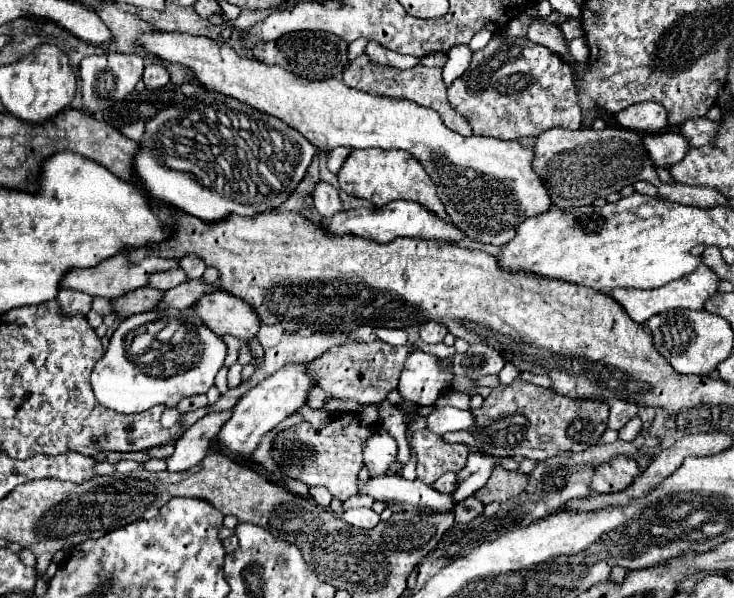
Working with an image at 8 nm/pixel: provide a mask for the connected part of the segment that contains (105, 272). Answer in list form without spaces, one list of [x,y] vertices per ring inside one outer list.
[[[134,249],[128,255],[114,255],[104,259],[102,263],[94,265],[94,267],[86,267],[86,269],[70,269],[62,275],[60,279],[60,287],[62,289],[72,289],[72,291],[84,291],[88,295],[100,295],[100,297],[118,297],[124,295],[126,291],[132,291],[136,287],[144,287],[148,283],[148,275],[154,271],[166,271],[170,267],[178,267],[178,261],[170,261],[170,259],[160,259],[150,255],[148,249]]]

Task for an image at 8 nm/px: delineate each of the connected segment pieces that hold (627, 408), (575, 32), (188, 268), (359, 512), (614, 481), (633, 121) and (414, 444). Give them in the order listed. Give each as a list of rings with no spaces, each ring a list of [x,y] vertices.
[[[591,397],[590,400],[603,401],[610,405],[610,419],[608,419],[610,429],[622,429],[638,413],[638,405],[632,405],[632,403],[626,403],[626,401],[602,399],[602,397]]]
[[[566,19],[560,23],[560,29],[564,33],[564,39],[570,41],[570,39],[576,39],[576,37],[582,37],[582,29],[580,29],[580,23],[576,19]]]
[[[194,255],[182,257],[182,259],[180,259],[180,267],[184,269],[184,273],[186,273],[186,277],[188,277],[190,281],[192,281],[192,279],[200,279],[202,273],[204,273],[204,269],[206,269],[204,261],[198,259],[198,257],[194,257]]]
[[[348,509],[342,513],[342,519],[358,529],[372,529],[380,523],[380,515],[374,509]]]
[[[620,457],[598,467],[590,487],[594,493],[618,493],[624,491],[638,475],[640,475],[638,463],[634,459]]]
[[[644,101],[626,107],[616,115],[616,123],[624,129],[644,131],[644,133],[658,133],[666,127],[666,111],[662,105]]]
[[[430,429],[414,431],[408,435],[410,447],[416,455],[416,475],[420,481],[432,485],[446,471],[460,471],[468,459],[466,443],[446,443]]]

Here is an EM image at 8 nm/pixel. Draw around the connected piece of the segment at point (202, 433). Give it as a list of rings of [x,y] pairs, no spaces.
[[[230,411],[208,413],[206,417],[196,421],[190,429],[186,429],[184,435],[180,435],[180,439],[176,441],[174,453],[166,459],[168,471],[172,473],[188,471],[192,465],[198,465],[206,457],[210,437],[216,437],[216,433],[220,431],[222,423],[226,423],[228,417]]]

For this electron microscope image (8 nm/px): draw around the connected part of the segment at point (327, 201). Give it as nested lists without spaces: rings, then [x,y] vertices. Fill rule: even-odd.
[[[320,181],[312,195],[314,195],[314,207],[316,207],[316,211],[320,213],[322,219],[330,219],[336,213],[344,211],[344,203],[342,203],[336,187],[332,187],[330,183]]]

